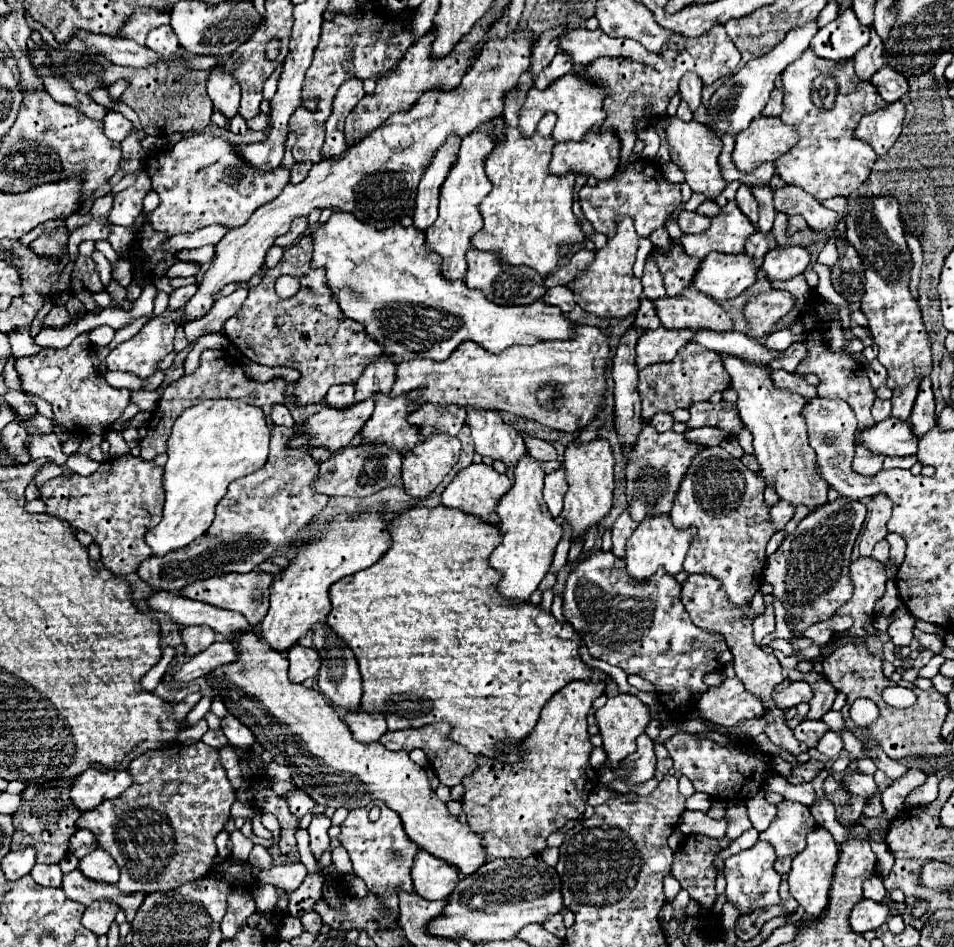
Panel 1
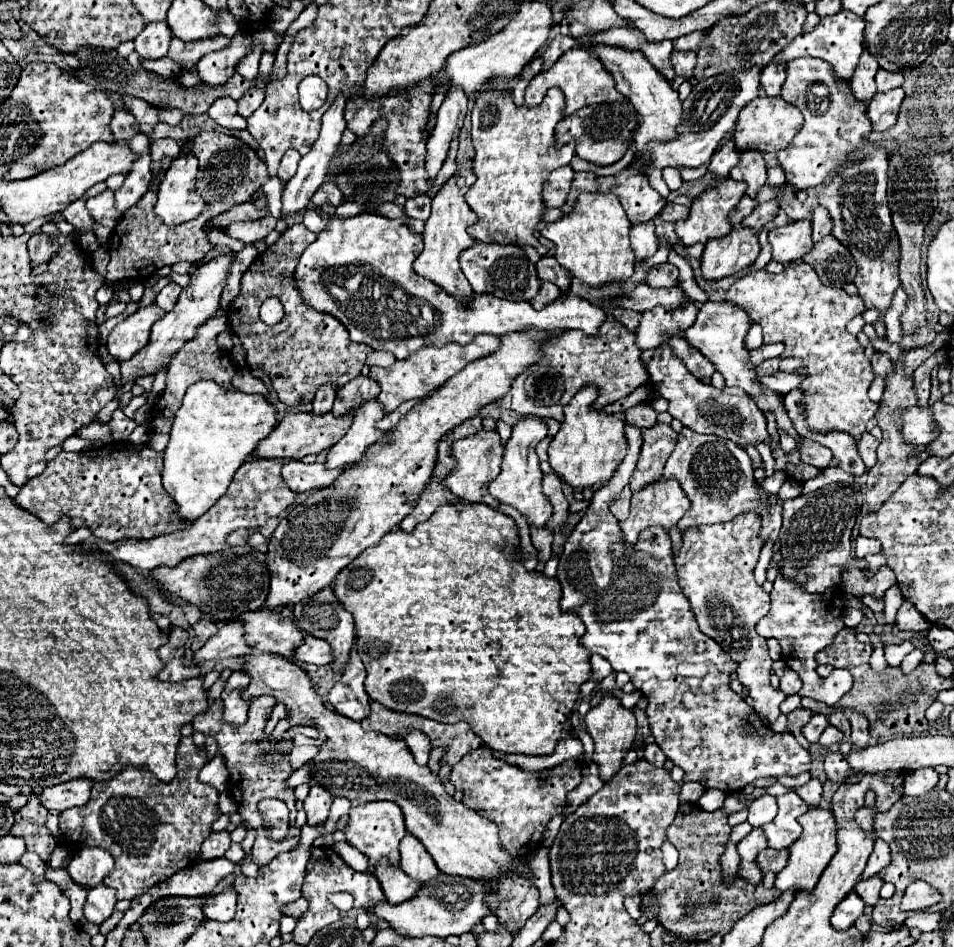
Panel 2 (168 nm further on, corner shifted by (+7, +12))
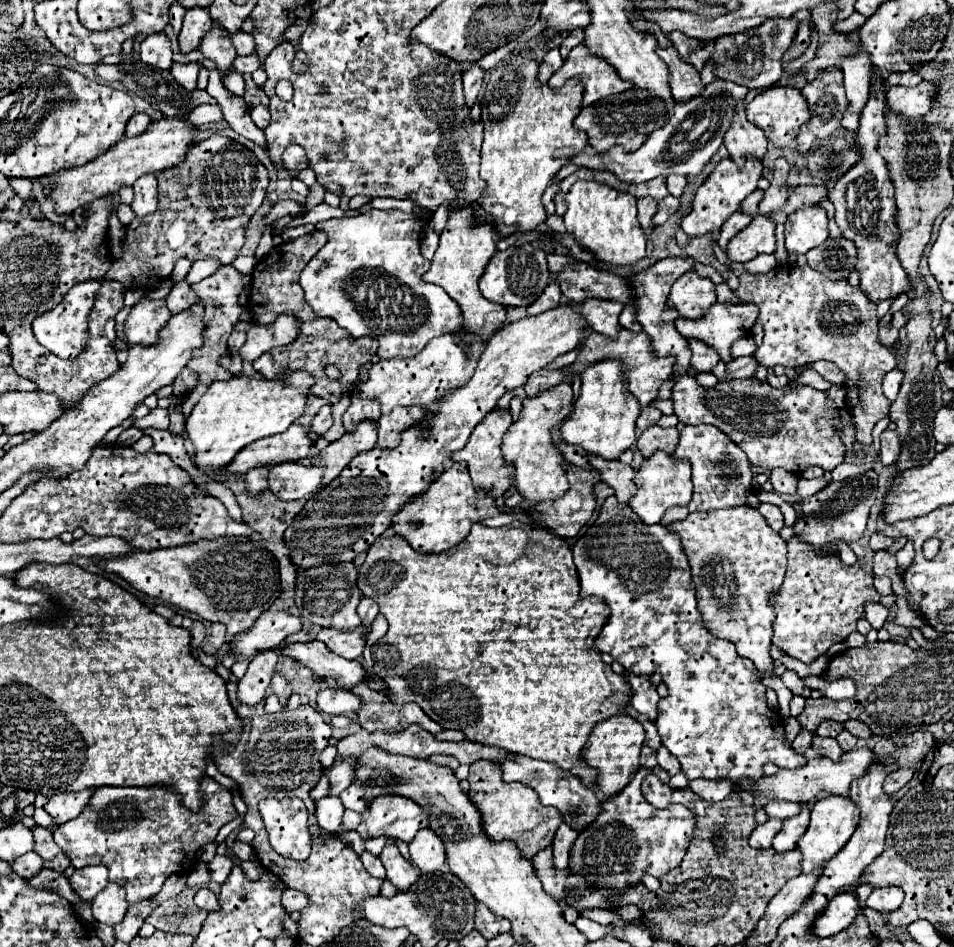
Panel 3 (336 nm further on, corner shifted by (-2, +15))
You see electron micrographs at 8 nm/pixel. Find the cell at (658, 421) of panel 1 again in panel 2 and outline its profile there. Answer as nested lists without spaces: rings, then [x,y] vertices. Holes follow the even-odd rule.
[[[637,404],[625,410],[625,418],[629,424],[635,424],[639,428],[651,428],[657,422],[657,412],[651,404]]]

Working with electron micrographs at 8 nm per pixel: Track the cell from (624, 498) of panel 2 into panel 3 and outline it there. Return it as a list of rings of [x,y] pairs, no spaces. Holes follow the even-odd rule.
[[[588,457],[590,465],[596,467],[602,473],[602,481],[616,489],[618,501],[628,503],[628,499],[634,495],[634,469],[630,465],[622,465],[620,461],[604,461],[602,457]]]

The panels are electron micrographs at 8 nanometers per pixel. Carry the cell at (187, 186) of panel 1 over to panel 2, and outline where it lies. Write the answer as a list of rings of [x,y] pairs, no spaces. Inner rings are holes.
[[[191,152],[173,158],[171,166],[167,168],[157,190],[157,204],[153,208],[153,212],[167,226],[183,224],[203,212],[205,200],[195,188],[197,172],[199,162],[195,156],[191,156]]]

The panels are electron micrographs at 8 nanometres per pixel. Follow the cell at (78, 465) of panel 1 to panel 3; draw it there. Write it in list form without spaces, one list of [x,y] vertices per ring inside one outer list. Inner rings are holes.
[[[156,407],[150,415],[146,415],[146,417],[136,421],[136,427],[140,427],[140,429],[154,427],[154,429],[168,430],[169,425],[168,410],[160,409],[160,407]]]

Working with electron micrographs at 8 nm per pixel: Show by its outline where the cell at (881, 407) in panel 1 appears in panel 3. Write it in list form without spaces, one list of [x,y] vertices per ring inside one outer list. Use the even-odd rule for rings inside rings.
[[[894,369],[892,373],[888,373],[888,375],[884,377],[882,387],[884,387],[884,395],[886,395],[890,401],[896,399],[898,389],[900,389],[900,383],[902,383],[902,371],[900,371],[900,369]]]

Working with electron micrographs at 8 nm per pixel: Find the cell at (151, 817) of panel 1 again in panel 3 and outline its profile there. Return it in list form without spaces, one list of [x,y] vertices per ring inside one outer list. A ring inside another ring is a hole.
[[[204,777],[200,787],[206,793],[206,803],[200,813],[188,811],[182,805],[180,795],[176,795],[168,787],[98,787],[76,819],[54,829],[54,841],[70,857],[74,869],[82,869],[86,865],[106,865],[110,871],[110,881],[122,885],[126,889],[128,903],[134,905],[156,895],[172,873],[188,873],[198,863],[202,845],[212,843],[220,827],[238,817],[232,805],[232,793],[228,789],[224,789],[210,777]]]

